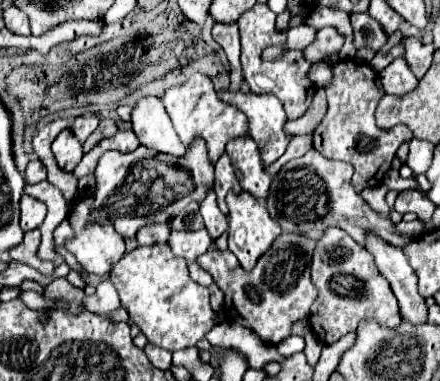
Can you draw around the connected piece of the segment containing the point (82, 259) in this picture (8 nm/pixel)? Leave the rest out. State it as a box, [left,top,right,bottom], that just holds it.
[66,196,124,276]

